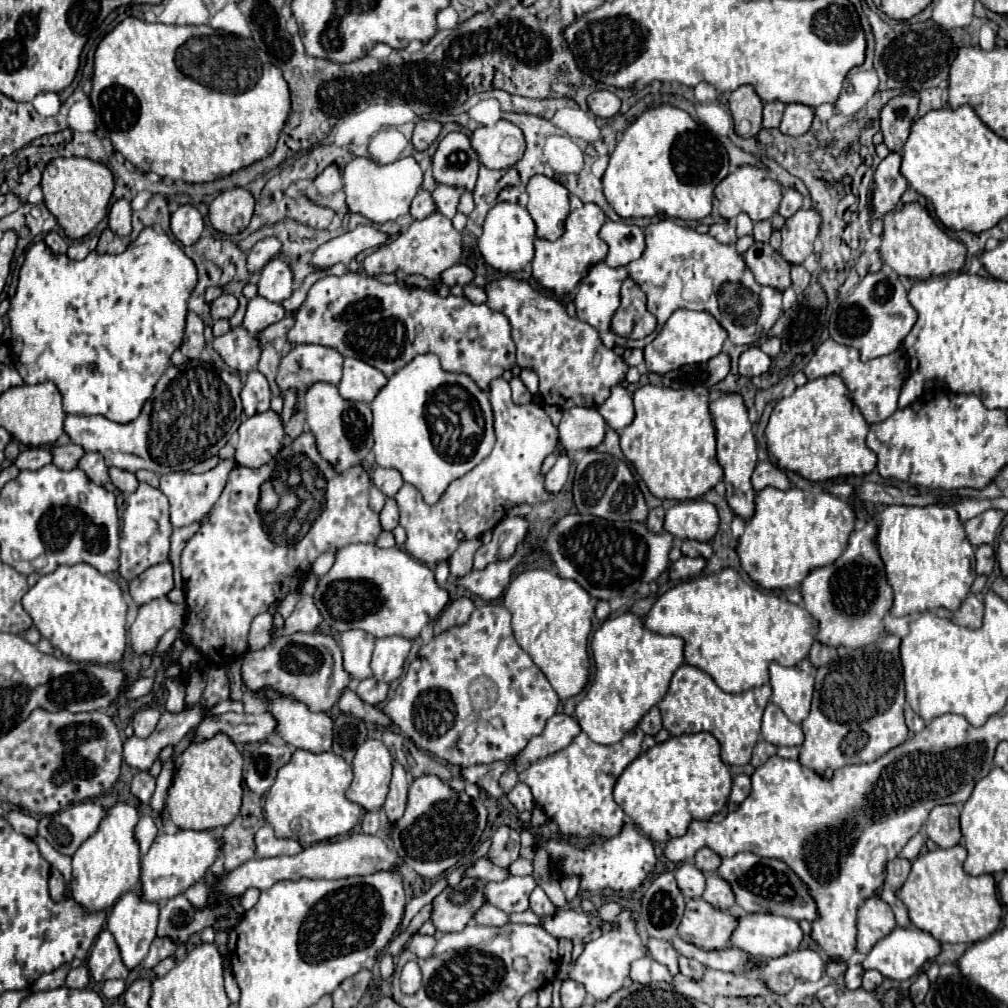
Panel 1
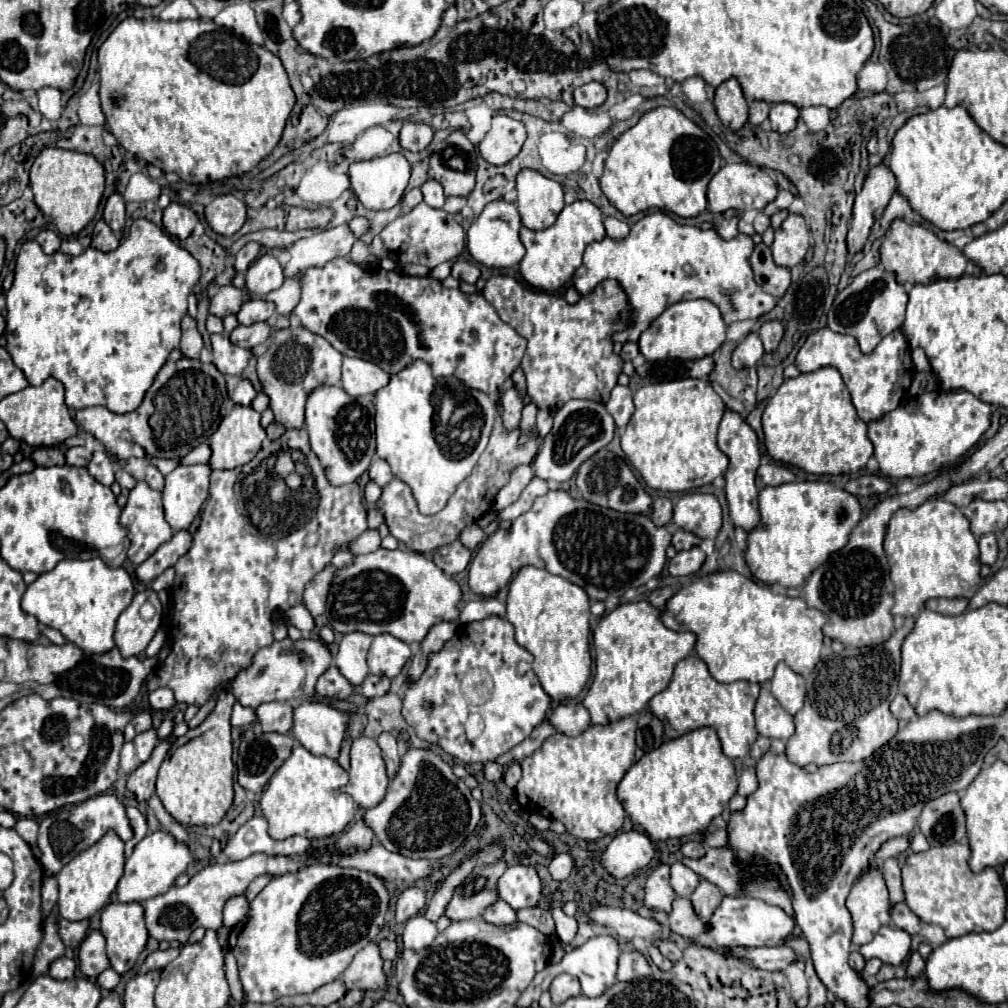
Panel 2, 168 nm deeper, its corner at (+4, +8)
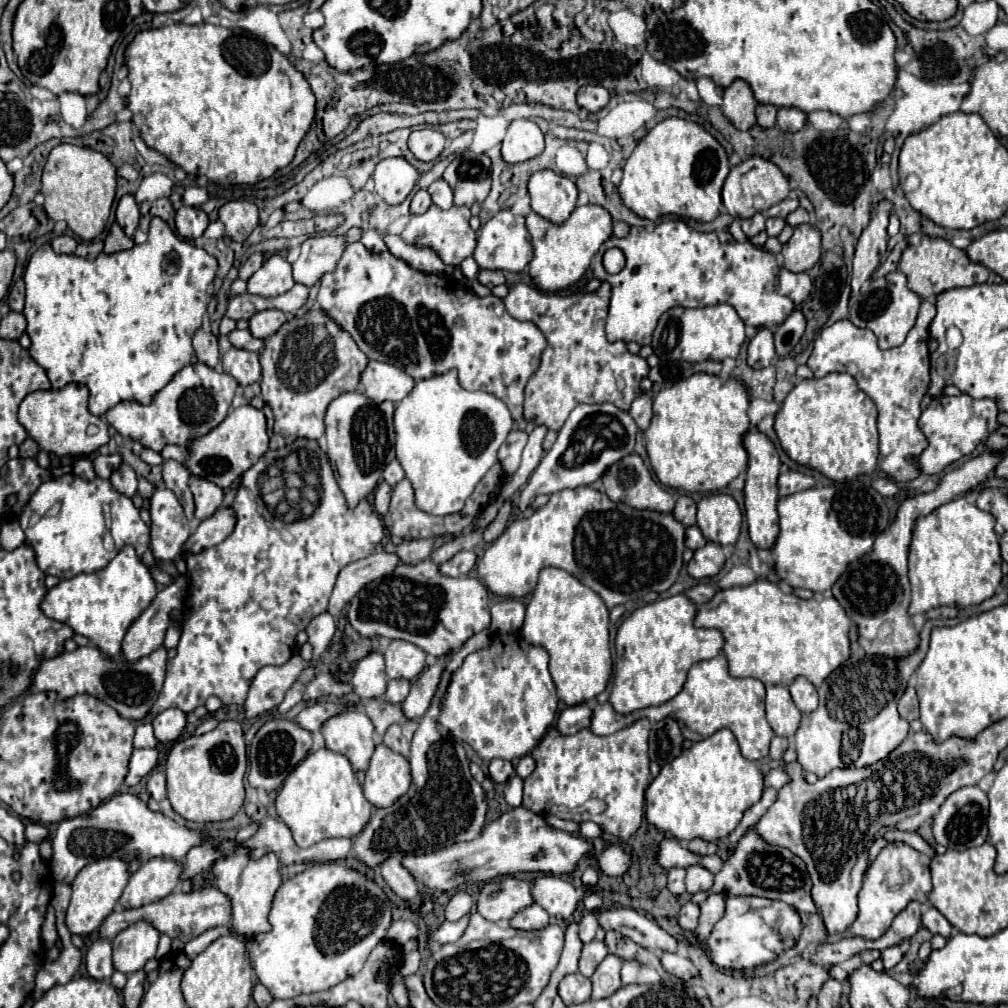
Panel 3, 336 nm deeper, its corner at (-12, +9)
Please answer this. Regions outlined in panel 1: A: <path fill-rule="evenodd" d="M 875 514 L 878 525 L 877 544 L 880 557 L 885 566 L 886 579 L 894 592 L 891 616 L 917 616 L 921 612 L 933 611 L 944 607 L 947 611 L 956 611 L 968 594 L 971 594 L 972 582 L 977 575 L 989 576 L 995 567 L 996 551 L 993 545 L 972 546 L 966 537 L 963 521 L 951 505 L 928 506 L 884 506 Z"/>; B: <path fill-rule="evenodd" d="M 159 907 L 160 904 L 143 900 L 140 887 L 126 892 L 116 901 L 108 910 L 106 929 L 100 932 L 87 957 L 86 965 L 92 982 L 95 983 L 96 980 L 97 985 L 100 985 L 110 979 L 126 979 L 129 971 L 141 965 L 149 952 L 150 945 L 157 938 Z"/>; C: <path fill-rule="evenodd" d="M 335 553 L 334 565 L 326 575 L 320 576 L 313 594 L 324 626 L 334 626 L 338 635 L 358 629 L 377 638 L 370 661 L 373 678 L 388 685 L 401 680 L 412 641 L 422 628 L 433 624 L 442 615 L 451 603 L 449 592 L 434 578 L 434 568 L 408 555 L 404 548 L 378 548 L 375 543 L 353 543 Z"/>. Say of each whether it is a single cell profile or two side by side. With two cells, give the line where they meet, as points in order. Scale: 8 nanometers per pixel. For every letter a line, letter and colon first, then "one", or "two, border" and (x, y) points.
A: two, border (975, 547), (974, 570), (976, 575)
B: two, border (106, 927), (117, 945), (121, 962), (128, 971)
C: two, border (377, 639), (396, 634), (411, 641)

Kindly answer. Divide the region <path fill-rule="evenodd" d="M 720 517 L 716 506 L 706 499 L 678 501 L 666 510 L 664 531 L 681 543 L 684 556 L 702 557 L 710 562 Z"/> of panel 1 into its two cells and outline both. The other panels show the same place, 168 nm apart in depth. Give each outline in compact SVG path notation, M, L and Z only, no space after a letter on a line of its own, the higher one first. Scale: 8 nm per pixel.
M706 499L678 501L666 510L664 531L677 541L698 540L714 542L719 530L720 517L716 506Z
M684 540L680 541L681 550L684 556L691 556L691 558L702 557L707 562L710 562L713 555L714 544L709 542L698 542L698 540Z

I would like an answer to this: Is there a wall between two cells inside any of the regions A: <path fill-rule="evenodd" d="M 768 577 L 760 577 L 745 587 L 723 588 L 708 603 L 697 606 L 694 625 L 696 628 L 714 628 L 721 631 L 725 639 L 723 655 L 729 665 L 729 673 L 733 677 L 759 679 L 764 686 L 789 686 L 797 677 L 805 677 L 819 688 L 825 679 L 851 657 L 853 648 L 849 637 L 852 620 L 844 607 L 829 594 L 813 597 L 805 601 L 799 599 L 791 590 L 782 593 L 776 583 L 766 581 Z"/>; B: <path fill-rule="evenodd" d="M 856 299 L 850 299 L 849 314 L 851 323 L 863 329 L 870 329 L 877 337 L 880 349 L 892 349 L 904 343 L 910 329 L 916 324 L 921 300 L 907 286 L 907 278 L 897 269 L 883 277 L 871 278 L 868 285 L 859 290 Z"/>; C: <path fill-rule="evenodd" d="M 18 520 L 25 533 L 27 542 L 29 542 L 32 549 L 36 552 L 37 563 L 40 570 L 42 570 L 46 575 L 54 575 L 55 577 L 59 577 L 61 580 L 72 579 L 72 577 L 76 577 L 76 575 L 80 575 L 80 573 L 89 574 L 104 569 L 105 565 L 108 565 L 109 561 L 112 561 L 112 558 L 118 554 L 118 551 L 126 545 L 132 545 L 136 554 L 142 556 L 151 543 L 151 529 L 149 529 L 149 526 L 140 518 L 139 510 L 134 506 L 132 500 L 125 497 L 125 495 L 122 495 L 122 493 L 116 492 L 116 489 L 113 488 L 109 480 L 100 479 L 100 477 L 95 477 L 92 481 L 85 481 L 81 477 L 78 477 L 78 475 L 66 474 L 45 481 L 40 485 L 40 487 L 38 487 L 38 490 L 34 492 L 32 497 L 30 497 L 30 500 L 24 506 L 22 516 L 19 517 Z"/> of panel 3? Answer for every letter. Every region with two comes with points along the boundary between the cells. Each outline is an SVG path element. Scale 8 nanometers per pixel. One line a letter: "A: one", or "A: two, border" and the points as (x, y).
A: one
B: one
C: one

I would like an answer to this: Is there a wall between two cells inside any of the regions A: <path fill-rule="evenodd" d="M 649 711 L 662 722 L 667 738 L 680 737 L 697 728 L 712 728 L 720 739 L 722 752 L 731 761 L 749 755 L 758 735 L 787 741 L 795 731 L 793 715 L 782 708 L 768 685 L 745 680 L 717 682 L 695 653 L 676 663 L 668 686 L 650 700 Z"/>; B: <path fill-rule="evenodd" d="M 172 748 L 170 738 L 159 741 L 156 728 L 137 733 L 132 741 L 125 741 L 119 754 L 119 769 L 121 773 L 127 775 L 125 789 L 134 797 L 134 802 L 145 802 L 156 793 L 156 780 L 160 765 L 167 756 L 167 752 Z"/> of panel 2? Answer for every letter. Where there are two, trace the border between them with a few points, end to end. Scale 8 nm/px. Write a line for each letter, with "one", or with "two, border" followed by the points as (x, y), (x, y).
A: two, border (763, 686), (759, 690), (753, 708), (754, 727), (759, 734)
B: two, border (159, 741), (151, 754), (127, 775)

